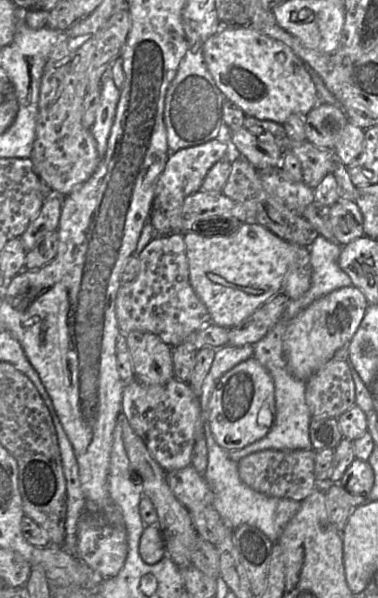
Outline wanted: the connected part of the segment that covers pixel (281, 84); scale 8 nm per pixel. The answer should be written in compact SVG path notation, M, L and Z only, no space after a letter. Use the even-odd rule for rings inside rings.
M222 26L204 45L204 59L217 87L225 97L243 110L246 116L283 124L290 115L306 116L318 103L315 84L305 62L283 42L252 26Z

